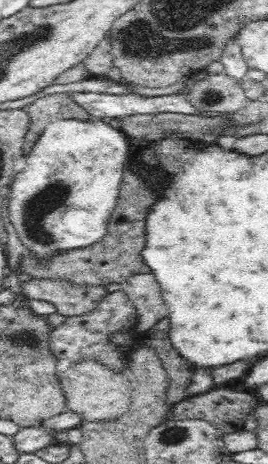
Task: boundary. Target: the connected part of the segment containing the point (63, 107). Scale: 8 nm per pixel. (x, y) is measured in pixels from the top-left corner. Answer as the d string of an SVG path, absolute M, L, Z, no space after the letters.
M66 94L45 95L24 106L22 110L26 112L29 123L22 141L24 145L32 145L47 123L65 119L92 120L86 111L70 102Z

